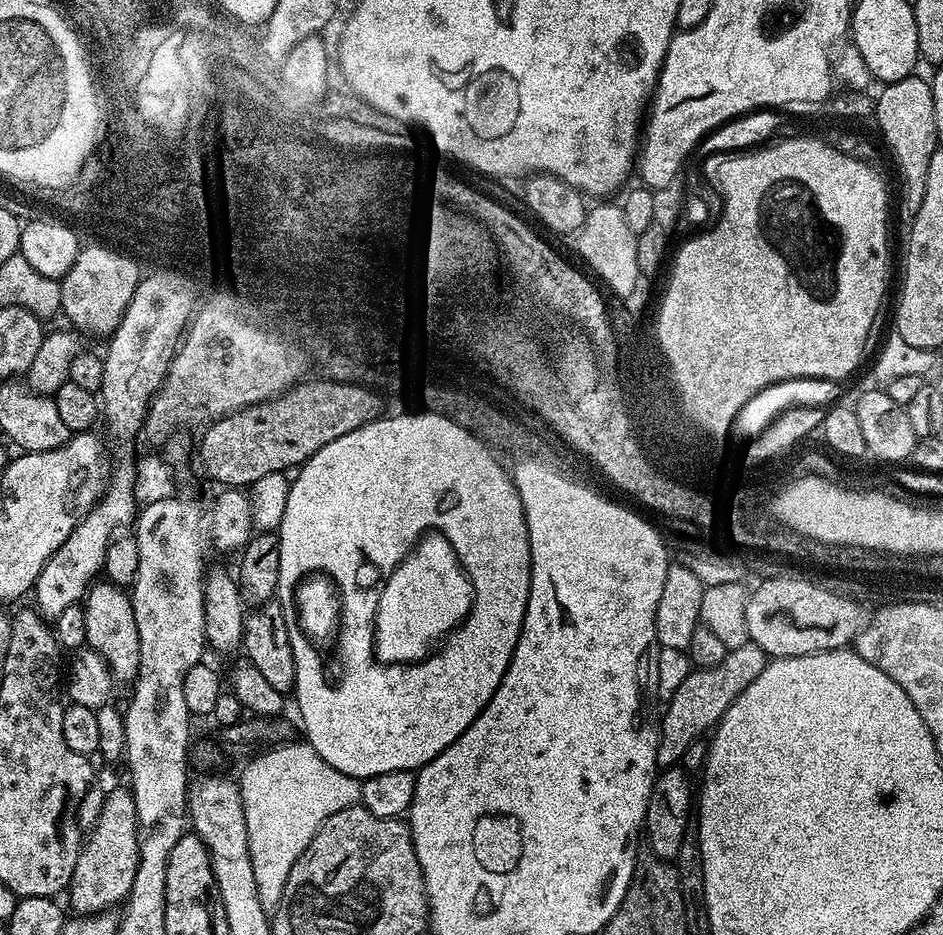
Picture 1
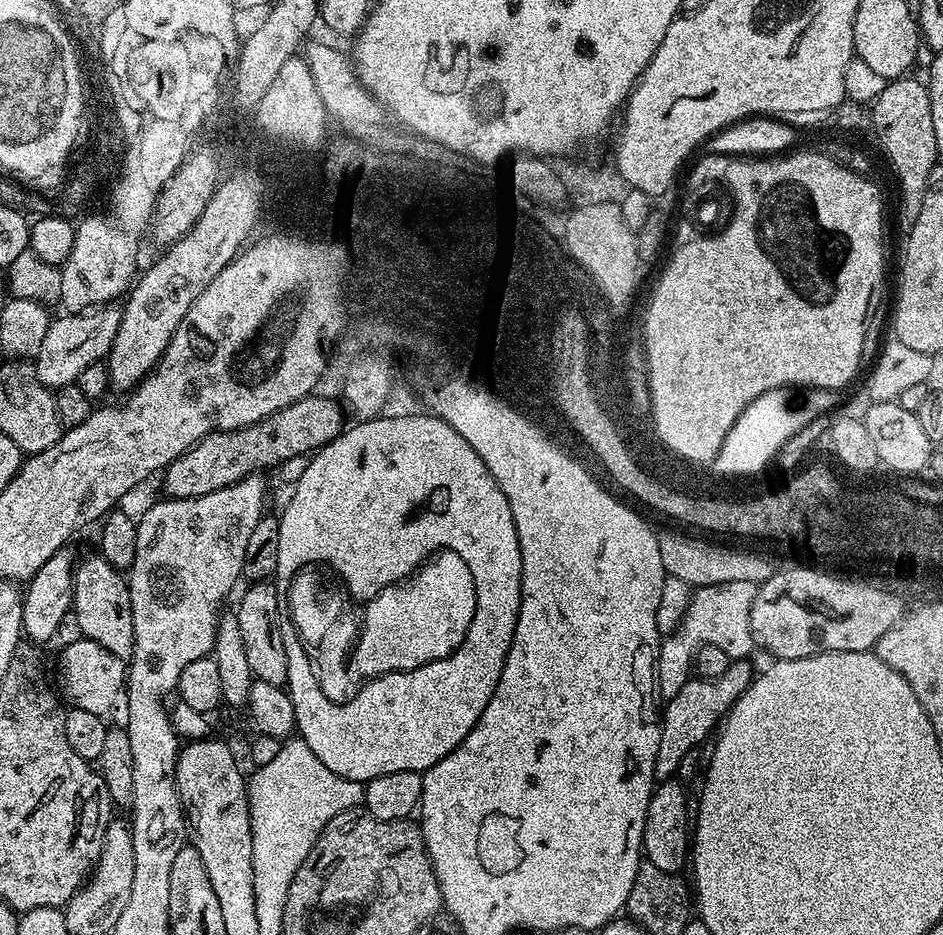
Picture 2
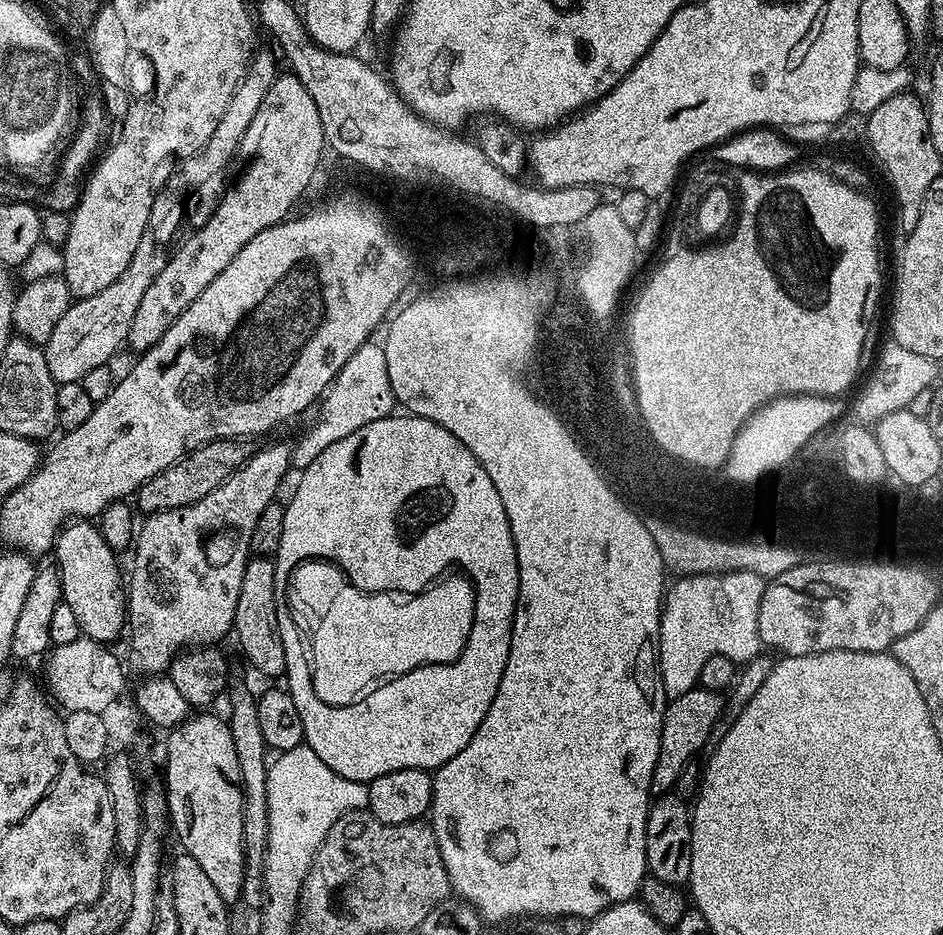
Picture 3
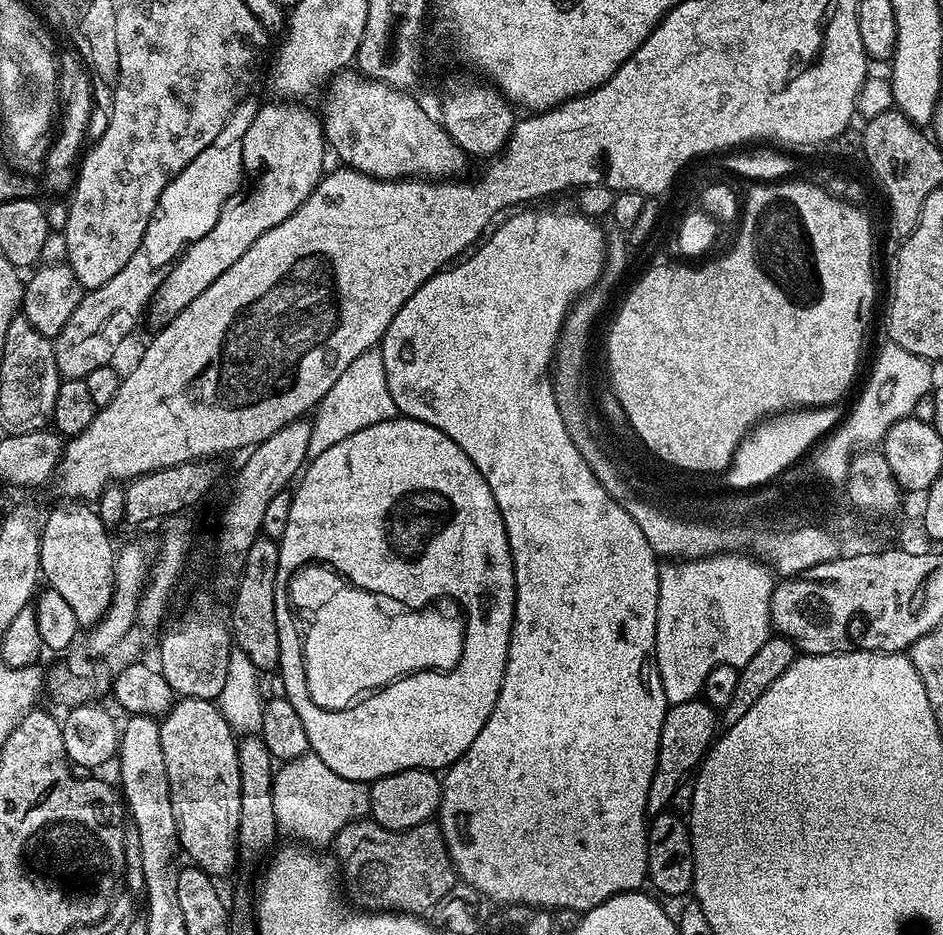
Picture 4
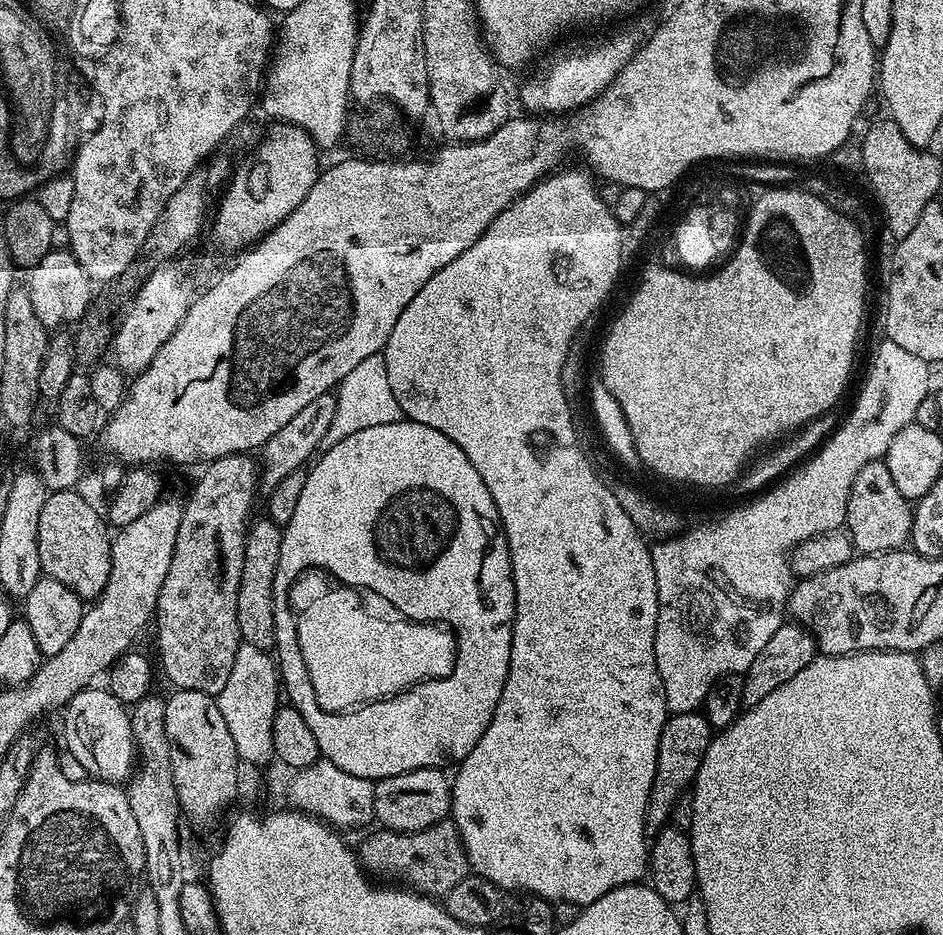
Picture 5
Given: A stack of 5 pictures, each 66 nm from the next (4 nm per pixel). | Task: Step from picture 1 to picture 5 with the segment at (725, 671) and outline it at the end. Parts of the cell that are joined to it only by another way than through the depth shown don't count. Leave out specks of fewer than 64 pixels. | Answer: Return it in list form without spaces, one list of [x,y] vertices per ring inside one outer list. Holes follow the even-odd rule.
[[[699,711],[669,715],[658,742],[656,773],[650,786],[650,798],[644,815],[644,823],[649,829],[662,829],[671,821],[672,808],[679,796],[685,795],[691,789],[698,774],[698,766],[702,766],[702,758],[713,735],[714,729],[709,724],[708,717]]]

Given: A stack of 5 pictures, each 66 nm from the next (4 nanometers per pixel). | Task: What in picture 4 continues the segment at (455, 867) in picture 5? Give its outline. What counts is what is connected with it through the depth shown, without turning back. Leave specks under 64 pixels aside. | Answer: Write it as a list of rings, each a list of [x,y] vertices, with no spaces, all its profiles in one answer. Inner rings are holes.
[[[371,818],[356,820],[352,824],[347,824],[336,835],[330,848],[334,853],[339,871],[342,873],[347,895],[364,910],[428,914],[433,911],[439,900],[446,898],[446,894],[449,894],[451,888],[458,883],[456,868],[452,864],[444,835],[440,833],[439,823],[436,822],[419,824],[406,830],[390,830],[386,826],[377,824]]]

